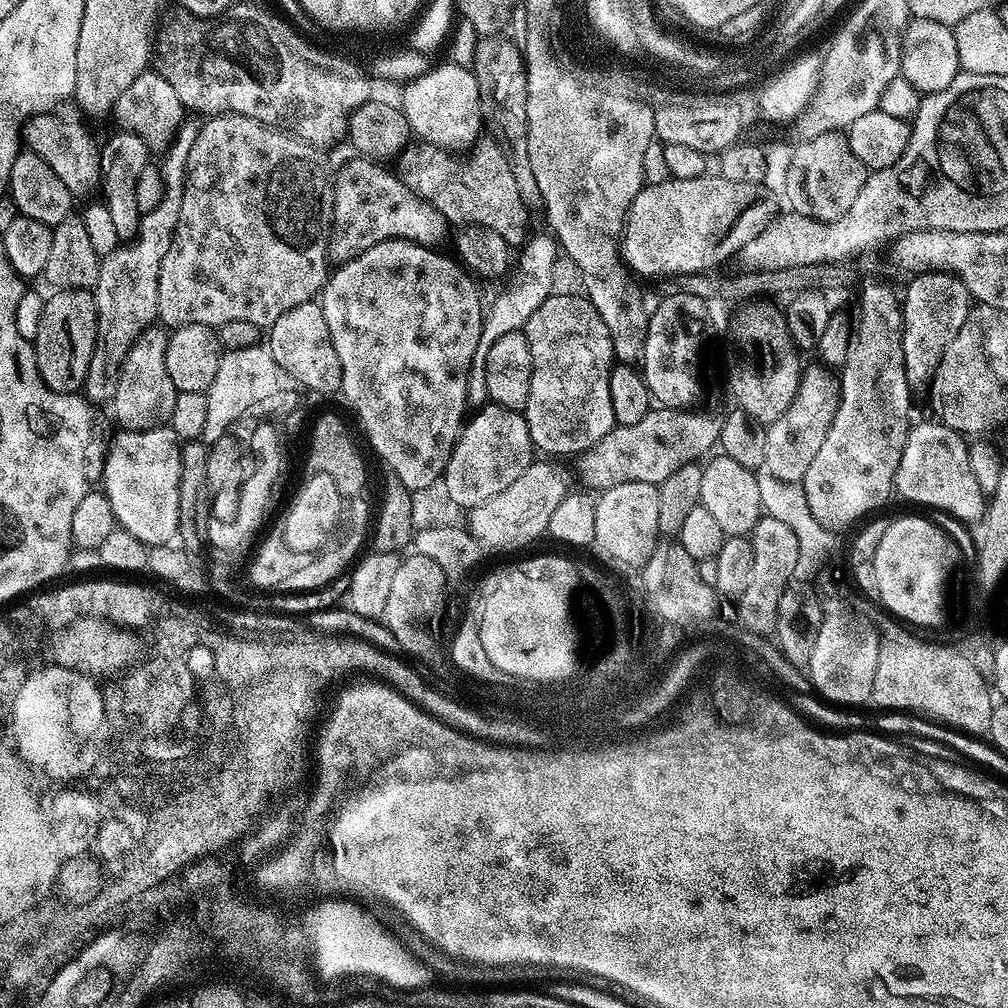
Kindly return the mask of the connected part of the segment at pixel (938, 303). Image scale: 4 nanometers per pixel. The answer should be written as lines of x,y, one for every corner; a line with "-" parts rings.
922,272
911,277
912,280
902,292
902,358
904,359
907,387
922,389
928,386
935,368
942,360
946,346
950,345
962,327
962,322
970,309
970,297
966,286
949,272

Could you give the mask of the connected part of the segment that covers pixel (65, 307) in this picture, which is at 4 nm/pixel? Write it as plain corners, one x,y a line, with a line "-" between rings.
64,288
51,293
44,301
42,323
34,341
36,361
50,390
79,393
91,370
92,355
98,350
99,322
96,298
86,288

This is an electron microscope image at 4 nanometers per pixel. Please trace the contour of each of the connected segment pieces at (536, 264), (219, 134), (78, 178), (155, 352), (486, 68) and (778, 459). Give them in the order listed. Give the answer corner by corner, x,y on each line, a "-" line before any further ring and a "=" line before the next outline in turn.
547,231
544,232
538,233
537,236
535,234
528,236
519,249
519,252
521,251
520,261
517,264
515,261
514,264
514,272
516,268
514,282
489,308
487,305
486,311
483,313
484,326
480,329
480,341
476,351
477,361
483,362
486,354
490,354
490,346
494,346
494,342
498,342
498,338
502,338
502,334
523,330
530,314
534,314
534,310
538,310
538,306
542,306
542,302
546,302
546,298
553,295
552,283
557,283
558,280
556,274
558,241
555,236
=
214,116
199,125
197,138
190,149
181,214
173,241
170,242
170,250
166,250
166,258
162,258
158,274
157,314
159,323
165,329
201,324
218,330
226,322
254,322
254,326
267,330
274,322
278,322
278,318
282,318
282,314
286,314
286,310
294,310
294,306
302,306
302,302
317,299
330,270
328,242
332,239
334,180
330,172
328,176
323,162
316,156
319,156
317,149
301,146
289,133
281,132
279,128
269,128
268,125
245,116
=
45,114
32,116
24,123
22,140
27,151
38,154
48,163
50,168
66,182
66,186
72,191
73,197
80,198
87,192
92,192
101,187
102,175
100,173
101,149
96,148
92,136
80,124
72,120
63,120
57,114
=
151,326
141,334
128,356
123,357
124,365
120,368
120,377
115,377
110,405
112,404
112,412
120,423
119,427
125,432
163,428
174,410
177,391
174,382
170,382
169,371
166,370
168,338
169,333
163,327
=
488,34
476,43
476,52
470,65
470,71
476,77
476,89
480,95
480,114
482,124
488,128
501,145
523,145
528,138
526,122
526,74
524,53
521,45
507,40
501,34
=
828,376
821,378
817,384
801,383
796,397
788,404
787,410
773,424
767,425
763,433
764,459
763,471
782,482
801,483
810,470
810,462
814,454
818,454
818,446
826,438
826,430
836,413
836,403
840,400
840,386
835,379

